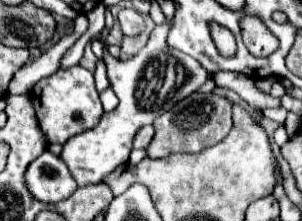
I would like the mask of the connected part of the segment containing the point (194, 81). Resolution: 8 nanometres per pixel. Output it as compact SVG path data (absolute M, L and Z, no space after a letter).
M169 20L157 24L155 30L151 32L147 46L125 62L113 58L108 52L108 47L103 45L103 60L107 64L107 76L111 80L111 88L119 98L119 106L113 112L105 112L95 128L71 136L63 144L61 160L67 164L77 186L103 182L103 178L111 174L111 170L115 170L117 166L129 160L133 136L141 126L153 124L153 120L159 114L171 110L179 100L187 98L199 86L203 86L207 78L213 78L213 74L203 70L203 66L199 66L195 58L175 56L175 52L165 42L167 32L169 32Z

